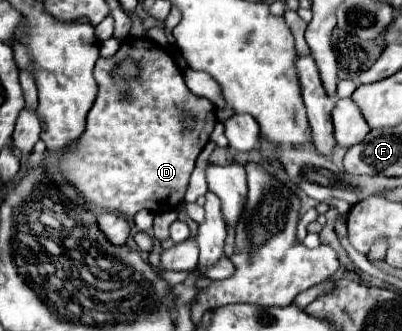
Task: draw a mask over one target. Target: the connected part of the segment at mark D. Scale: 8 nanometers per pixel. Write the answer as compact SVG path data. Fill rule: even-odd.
M127 38L113 58L99 58L95 64L95 80L99 92L93 108L87 114L87 128L83 136L69 144L59 158L63 180L69 182L87 202L111 212L121 212L125 216L135 216L139 210L149 210L153 214L175 210L185 198L195 160L203 146L209 142L209 136L217 122L215 106L207 98L195 96L185 86L175 58L159 44L153 44L145 38ZM127 58L131 58L141 68L141 72L137 74L137 78L115 78L113 68ZM113 90L131 90L131 98L119 100L113 96ZM185 118L193 120L189 128L183 124Z

